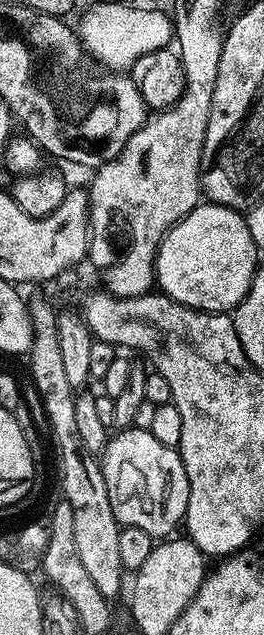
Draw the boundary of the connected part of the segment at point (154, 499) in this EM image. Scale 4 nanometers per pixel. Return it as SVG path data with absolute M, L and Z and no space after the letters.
M132 426L121 429L108 440L103 454L100 456L101 472L107 485L107 497L111 509L115 513L121 527L143 529L154 537L169 537L178 526L182 526L187 501L189 500L189 482L183 469L181 452L176 447L163 445L163 441L155 441L155 437L144 427Z

